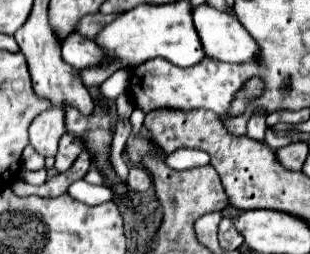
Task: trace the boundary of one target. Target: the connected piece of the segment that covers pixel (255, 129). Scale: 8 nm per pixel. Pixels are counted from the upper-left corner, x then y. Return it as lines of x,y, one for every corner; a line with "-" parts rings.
259,112
257,116
253,116
247,124
247,136
257,140
257,142
265,142
265,132
267,132
267,124
265,124
265,116

